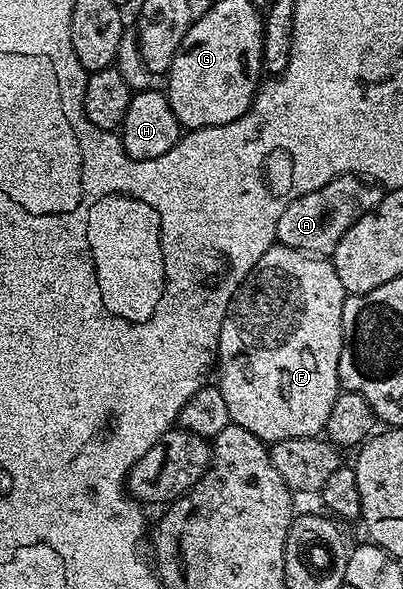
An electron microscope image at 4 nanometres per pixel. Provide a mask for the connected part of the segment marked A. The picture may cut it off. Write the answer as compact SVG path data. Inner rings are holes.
M339 175L327 185L300 195L287 205L287 209L283 209L277 226L277 243L282 247L305 251L308 255L332 256L343 233L347 233L359 217L375 209L382 194L382 188L372 181L356 175Z

